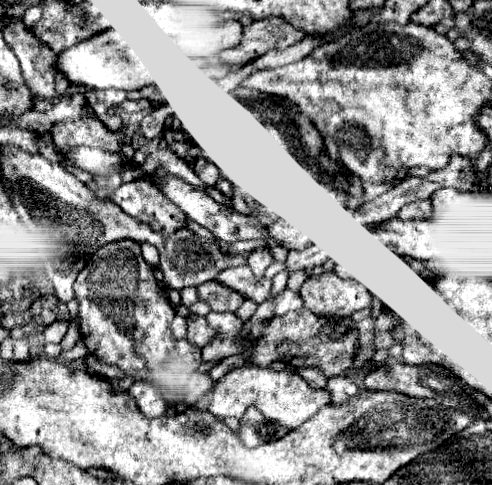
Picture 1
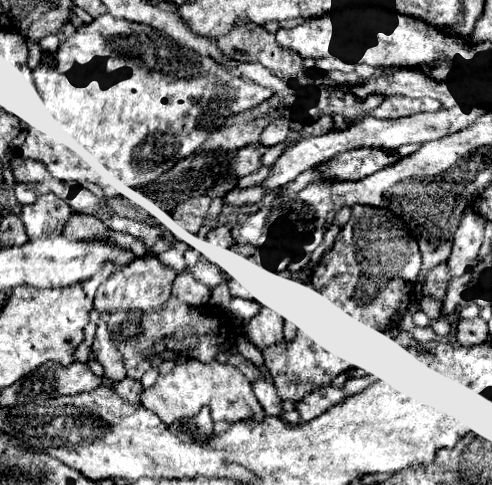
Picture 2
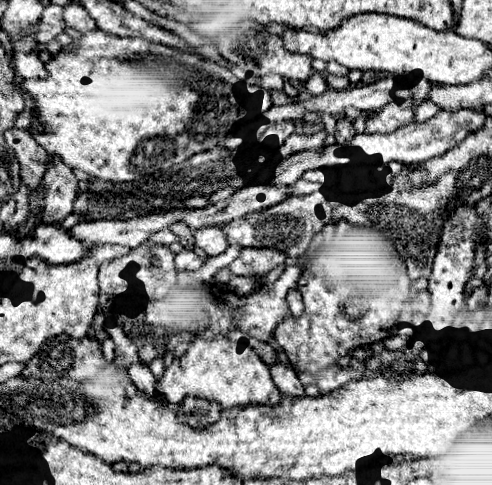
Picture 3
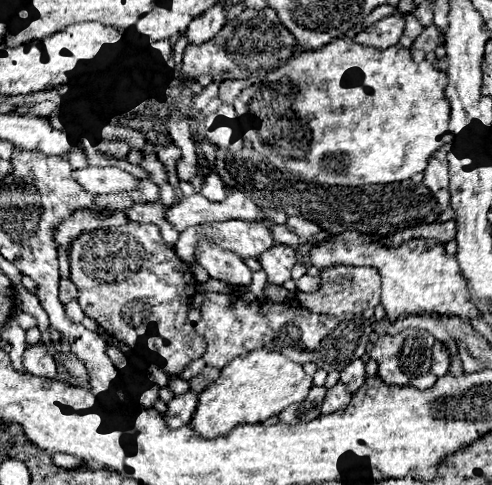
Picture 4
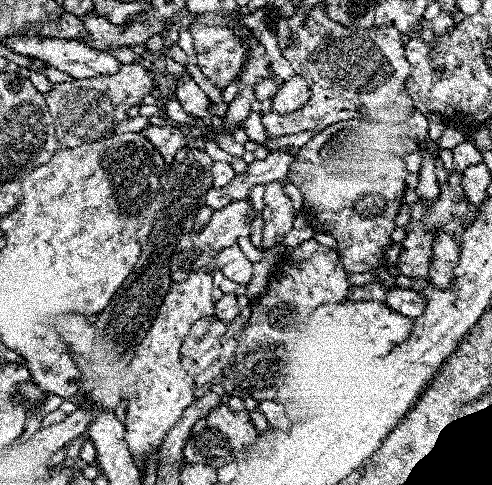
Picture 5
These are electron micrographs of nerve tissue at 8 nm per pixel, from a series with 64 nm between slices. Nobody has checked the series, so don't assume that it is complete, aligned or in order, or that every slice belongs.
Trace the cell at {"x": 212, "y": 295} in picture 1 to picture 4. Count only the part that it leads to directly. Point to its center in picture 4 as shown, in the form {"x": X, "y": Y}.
{"x": 221, "y": 264}

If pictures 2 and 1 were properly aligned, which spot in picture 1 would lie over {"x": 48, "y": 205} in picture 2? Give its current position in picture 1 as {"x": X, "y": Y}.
{"x": 448, "y": 194}

